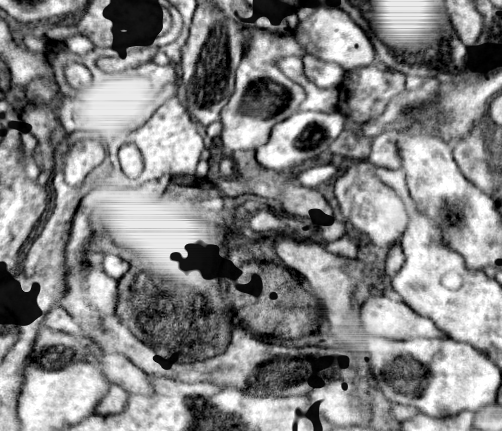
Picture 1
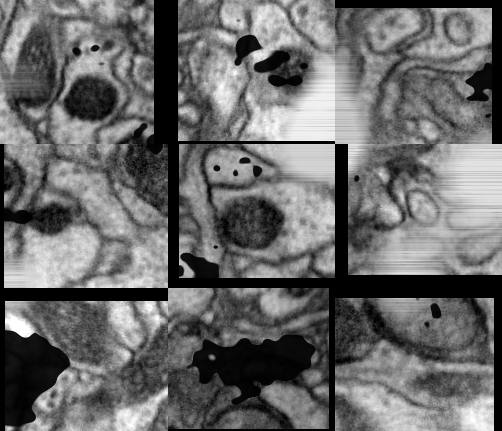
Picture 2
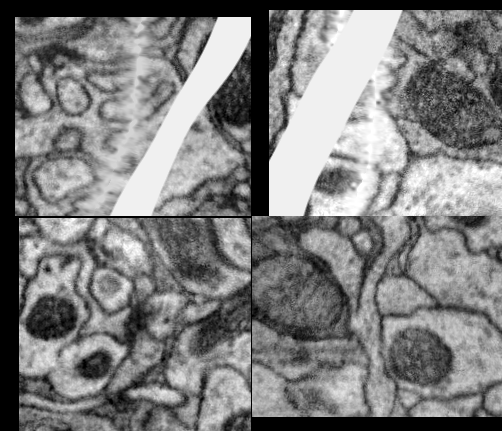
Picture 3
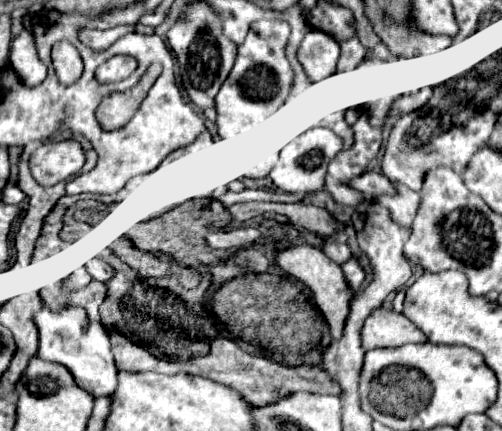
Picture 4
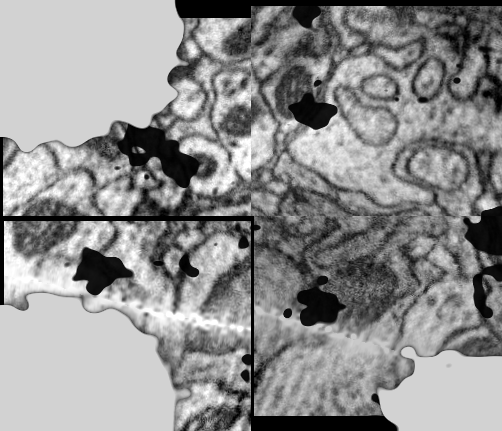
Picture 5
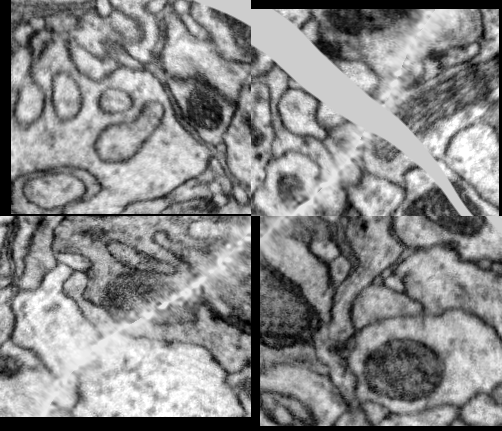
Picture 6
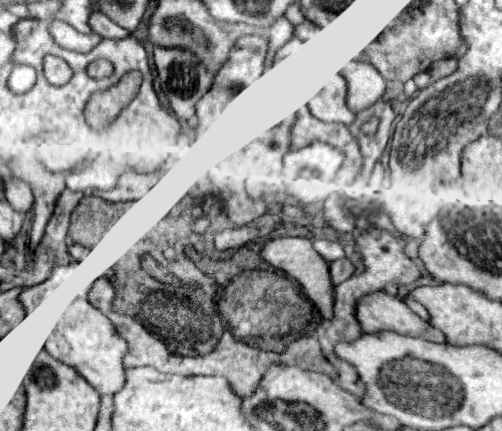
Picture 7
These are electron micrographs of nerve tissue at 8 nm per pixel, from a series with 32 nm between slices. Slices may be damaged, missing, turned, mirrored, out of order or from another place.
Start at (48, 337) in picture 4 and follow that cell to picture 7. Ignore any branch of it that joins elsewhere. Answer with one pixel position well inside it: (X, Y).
(75, 331)

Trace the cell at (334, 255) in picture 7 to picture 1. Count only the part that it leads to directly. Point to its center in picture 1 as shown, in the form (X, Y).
(335, 230)

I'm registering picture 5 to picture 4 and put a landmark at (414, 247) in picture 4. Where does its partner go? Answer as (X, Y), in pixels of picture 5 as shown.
(102, 229)

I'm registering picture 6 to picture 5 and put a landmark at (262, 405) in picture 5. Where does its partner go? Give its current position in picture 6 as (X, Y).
(228, 402)

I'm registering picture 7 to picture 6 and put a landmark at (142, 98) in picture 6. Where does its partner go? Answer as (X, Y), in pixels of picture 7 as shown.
(127, 66)

